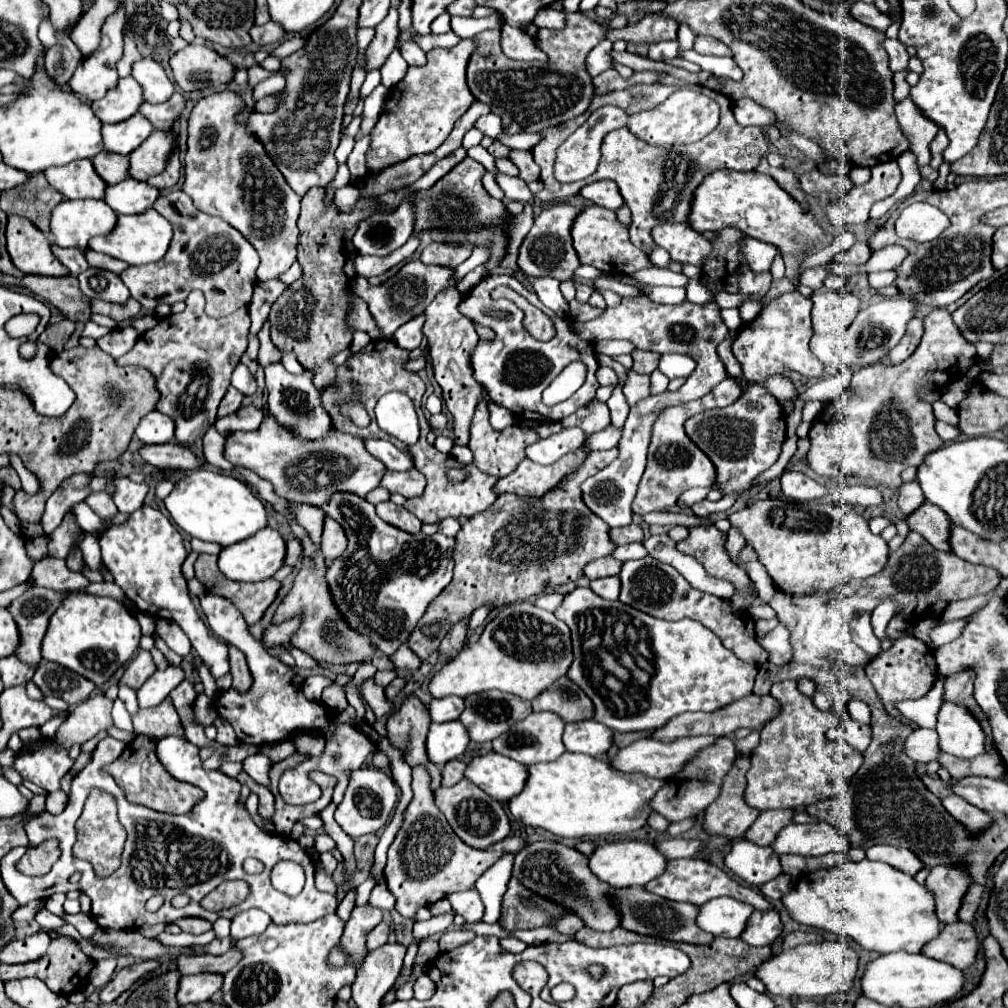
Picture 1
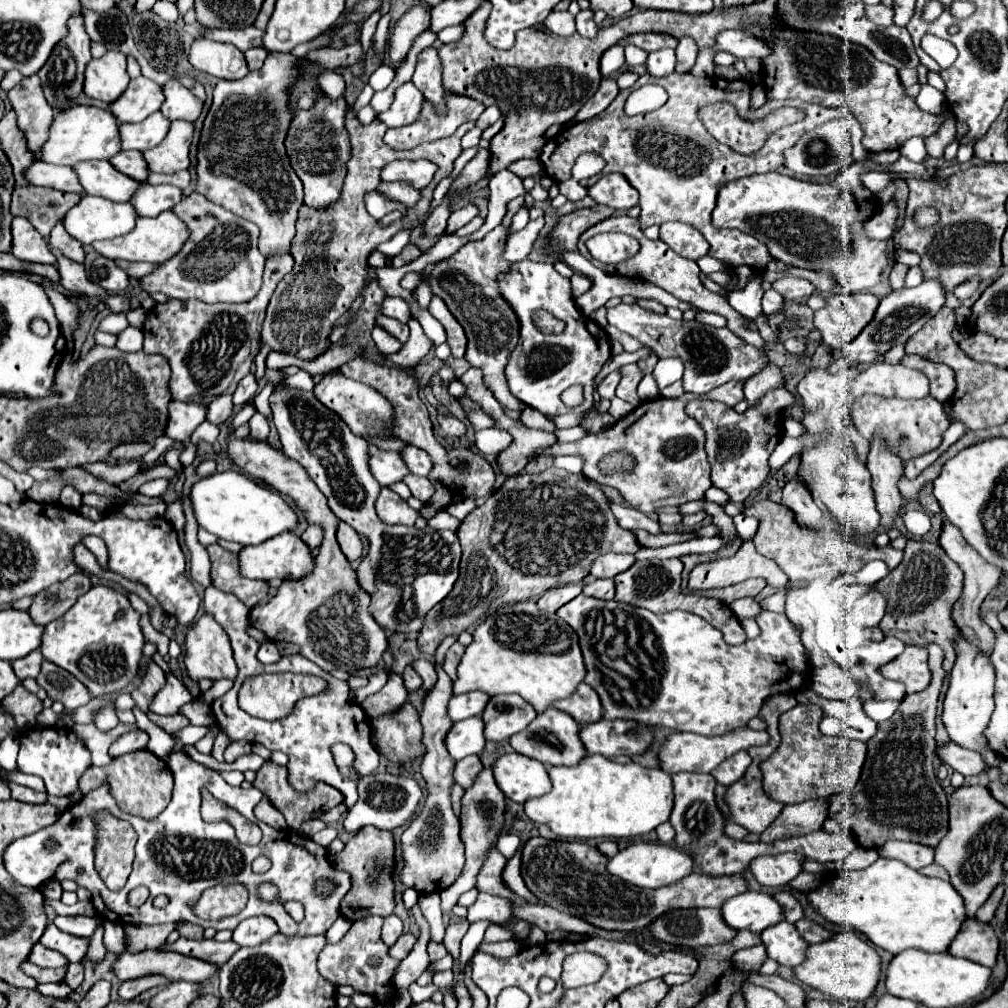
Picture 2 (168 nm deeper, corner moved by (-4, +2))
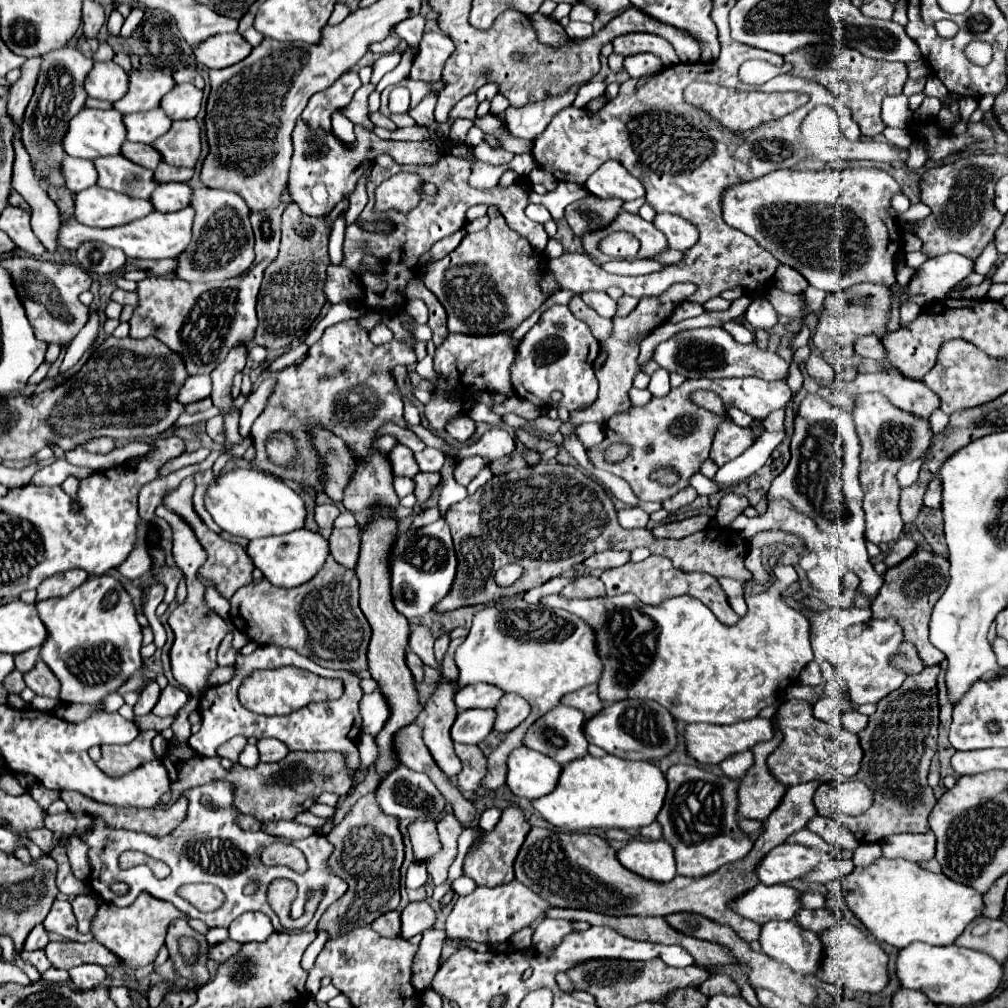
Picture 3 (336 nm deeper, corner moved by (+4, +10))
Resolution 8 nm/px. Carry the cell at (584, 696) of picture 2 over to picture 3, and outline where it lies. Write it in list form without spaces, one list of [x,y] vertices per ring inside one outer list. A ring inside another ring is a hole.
[[[591,684],[591,686],[585,686],[585,688],[577,690],[577,692],[567,694],[567,696],[561,700],[561,704],[581,710],[587,720],[593,718],[593,716],[595,716],[597,712],[601,712],[601,708],[603,708],[603,700],[601,700],[599,694],[597,694],[597,684]]]

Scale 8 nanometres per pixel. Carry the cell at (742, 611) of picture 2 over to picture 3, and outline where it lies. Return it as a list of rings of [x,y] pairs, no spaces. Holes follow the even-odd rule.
[[[721,578],[719,584],[721,584],[721,588],[725,590],[725,594],[727,594],[729,598],[733,598],[733,596],[743,596],[743,584],[741,584],[739,580],[733,580],[733,578]]]

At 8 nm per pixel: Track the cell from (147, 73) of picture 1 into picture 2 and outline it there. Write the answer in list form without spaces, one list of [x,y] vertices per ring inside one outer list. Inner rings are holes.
[[[169,80],[167,84],[161,86],[161,90],[165,92],[165,102],[161,104],[161,112],[169,120],[187,120],[187,122],[197,120],[203,102],[197,100],[185,86],[181,86],[179,80]]]

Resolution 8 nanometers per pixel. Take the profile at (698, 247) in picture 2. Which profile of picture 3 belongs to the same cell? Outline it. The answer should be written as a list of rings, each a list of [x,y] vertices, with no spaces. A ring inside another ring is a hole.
[[[657,214],[653,224],[657,230],[661,230],[667,236],[669,248],[675,248],[681,252],[689,250],[699,238],[697,228],[691,222],[683,220],[681,216],[675,216],[675,214]]]

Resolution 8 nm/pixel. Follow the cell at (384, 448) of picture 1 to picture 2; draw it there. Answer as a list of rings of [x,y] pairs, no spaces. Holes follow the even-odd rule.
[[[405,446],[401,450],[401,458],[407,464],[411,474],[419,474],[419,476],[427,476],[431,470],[431,458],[425,450],[417,448],[417,446]]]

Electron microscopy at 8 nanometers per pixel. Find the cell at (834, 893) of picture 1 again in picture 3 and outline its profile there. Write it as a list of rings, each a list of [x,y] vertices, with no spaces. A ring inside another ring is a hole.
[[[879,858],[867,868],[855,868],[849,876],[826,884],[827,897],[843,893],[847,906],[879,940],[895,948],[911,942],[953,944],[961,932],[983,912],[983,896],[965,884],[949,880],[943,872],[933,874],[915,862]]]

